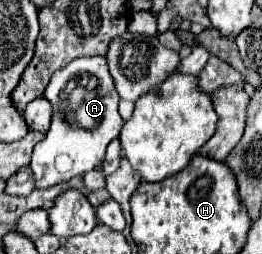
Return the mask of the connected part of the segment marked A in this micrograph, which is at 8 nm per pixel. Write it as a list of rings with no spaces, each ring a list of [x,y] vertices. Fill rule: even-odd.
[[[102,56],[78,58],[54,72],[44,96],[50,100],[54,114],[46,138],[38,142],[32,152],[30,168],[36,178],[36,188],[48,188],[72,176],[84,176],[84,172],[100,166],[106,146],[118,138],[124,124],[118,114],[120,98],[108,72],[108,60]]]

